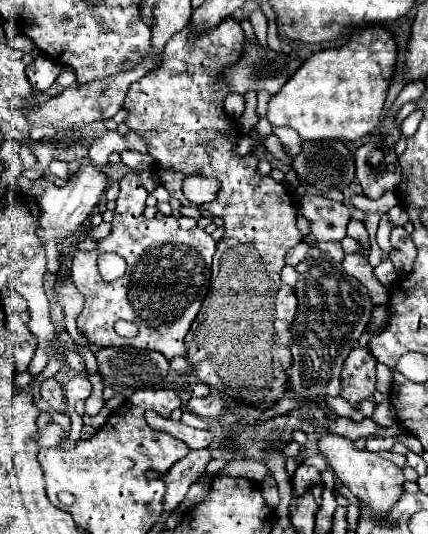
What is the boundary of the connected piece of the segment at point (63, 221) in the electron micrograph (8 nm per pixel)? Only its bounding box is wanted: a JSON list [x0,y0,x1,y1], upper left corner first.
[19,165,109,273]

